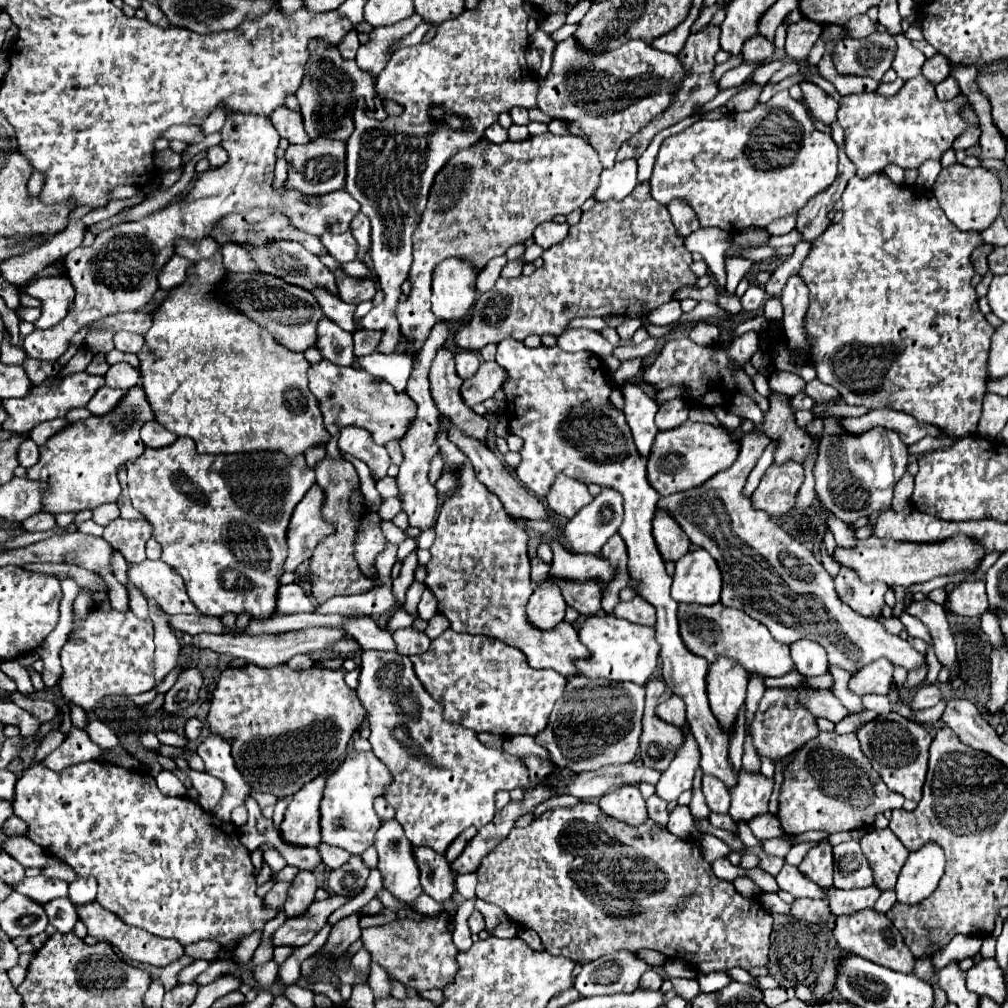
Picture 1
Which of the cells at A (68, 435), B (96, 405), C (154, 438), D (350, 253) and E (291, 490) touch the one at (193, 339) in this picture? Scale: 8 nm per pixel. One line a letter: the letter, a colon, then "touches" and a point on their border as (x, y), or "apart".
A: touches (148, 401)
B: apart
C: touches (166, 428)
D: apart
E: touches (239, 453)

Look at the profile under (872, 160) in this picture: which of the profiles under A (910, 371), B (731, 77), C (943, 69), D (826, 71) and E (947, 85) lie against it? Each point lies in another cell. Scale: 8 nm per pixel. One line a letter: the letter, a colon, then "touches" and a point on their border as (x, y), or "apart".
A: touches (869, 176)
B: apart
C: touches (927, 79)
D: touches (859, 93)
E: touches (945, 99)

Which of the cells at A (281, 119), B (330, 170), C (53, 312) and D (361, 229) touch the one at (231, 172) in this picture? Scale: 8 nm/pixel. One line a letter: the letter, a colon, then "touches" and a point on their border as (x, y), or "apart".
A: touches (274, 127)
B: touches (298, 189)
C: touches (54, 324)
D: touches (353, 219)

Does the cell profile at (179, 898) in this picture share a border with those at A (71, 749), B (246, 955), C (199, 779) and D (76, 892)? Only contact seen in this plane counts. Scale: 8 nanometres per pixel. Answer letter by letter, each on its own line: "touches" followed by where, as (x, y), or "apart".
A: touches (67, 766)
B: touches (248, 935)
C: touches (203, 808)
D: touches (95, 880)

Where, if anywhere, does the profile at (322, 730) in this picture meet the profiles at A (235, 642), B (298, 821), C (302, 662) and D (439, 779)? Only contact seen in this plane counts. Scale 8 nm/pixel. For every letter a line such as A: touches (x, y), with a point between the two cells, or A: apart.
A: touches (264, 666)
B: touches (309, 781)
C: touches (298, 669)
D: touches (361, 705)

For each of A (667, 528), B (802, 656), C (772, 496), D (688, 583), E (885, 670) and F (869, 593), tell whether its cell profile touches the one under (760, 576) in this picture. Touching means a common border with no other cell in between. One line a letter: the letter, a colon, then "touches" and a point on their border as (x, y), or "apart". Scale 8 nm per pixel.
A: touches (678, 523)
B: touches (819, 644)
C: touches (759, 510)
D: touches (717, 566)
E: touches (875, 660)
F: touches (850, 606)

